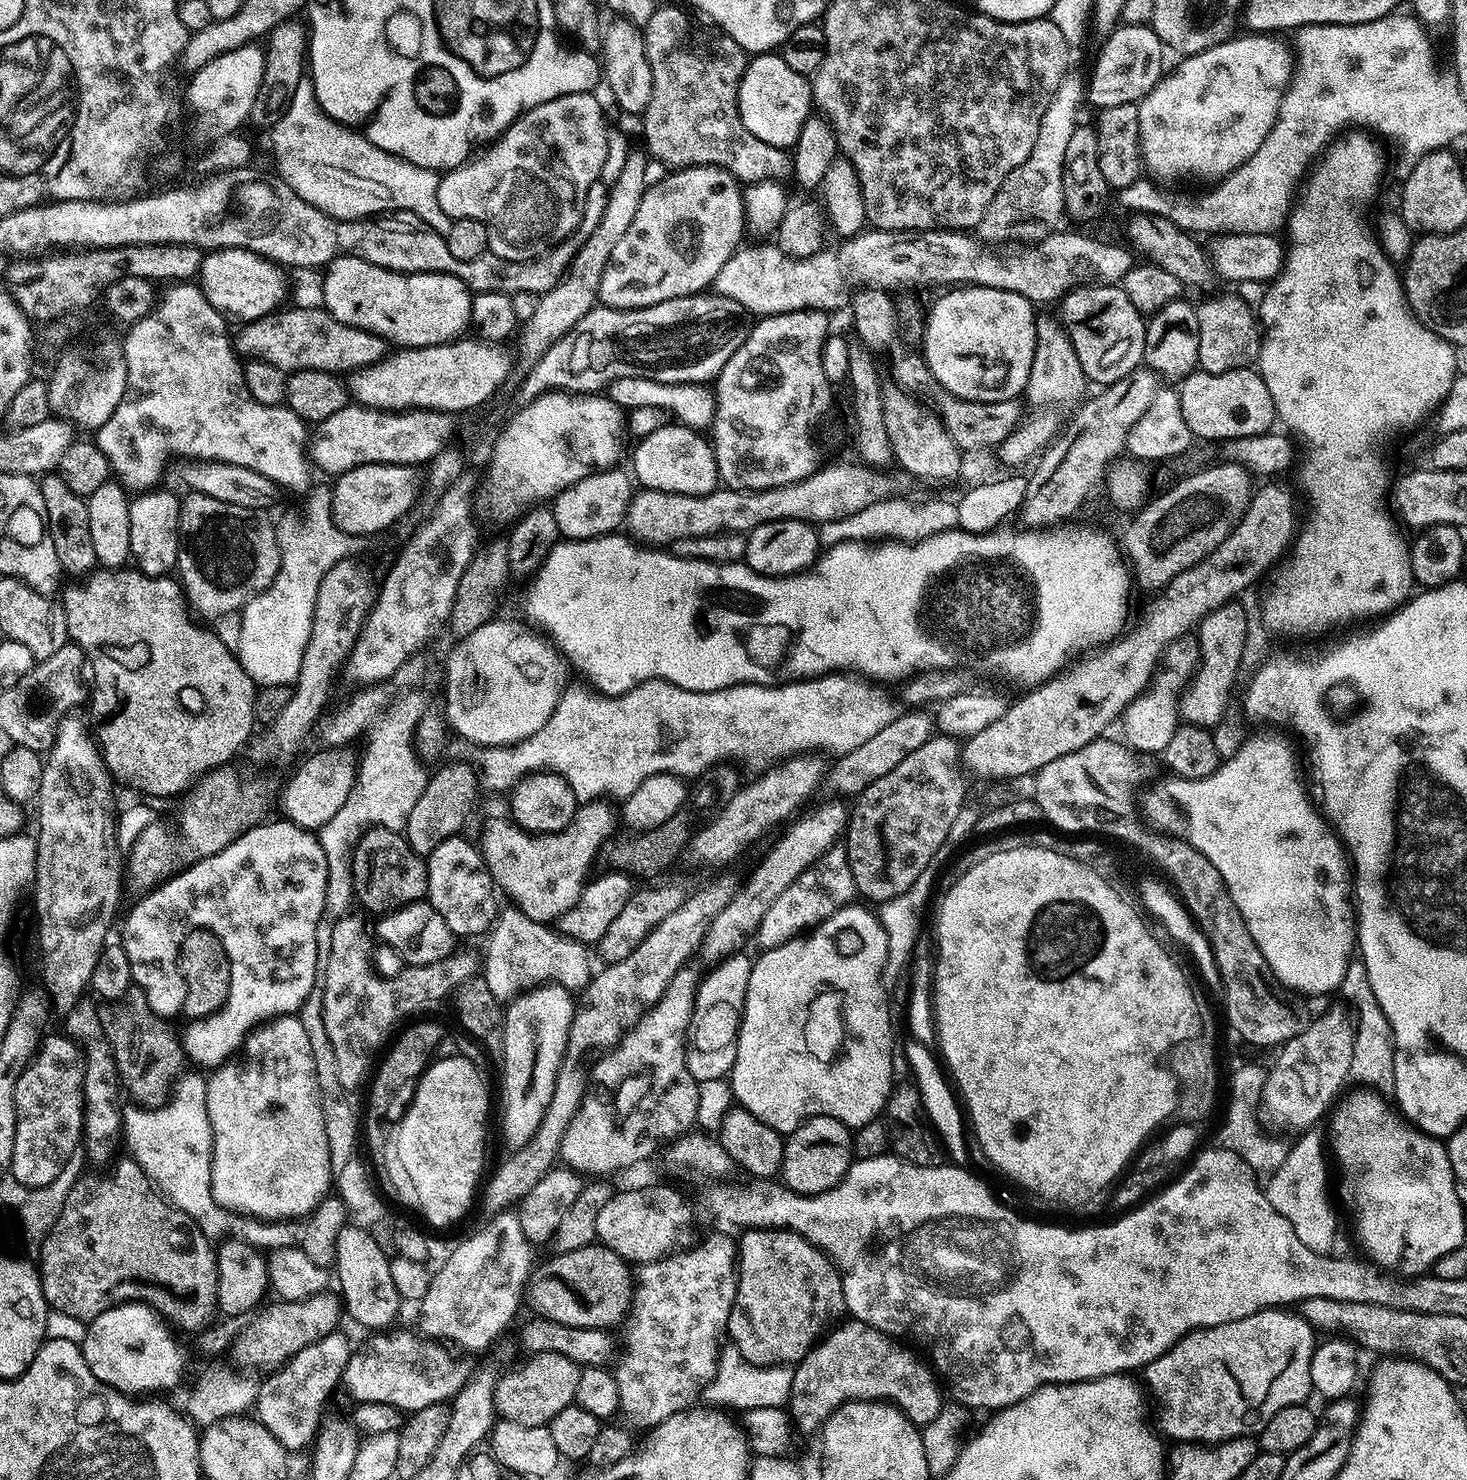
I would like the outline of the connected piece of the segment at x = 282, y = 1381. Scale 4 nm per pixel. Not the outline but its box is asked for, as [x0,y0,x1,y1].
[255,1330,350,1453]

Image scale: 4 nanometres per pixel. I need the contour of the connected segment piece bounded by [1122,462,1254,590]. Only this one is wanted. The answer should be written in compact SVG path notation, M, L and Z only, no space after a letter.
M1219 463L1178 481L1161 496L1153 495L1133 515L1136 517L1124 532L1122 546L1139 587L1163 590L1175 576L1206 558L1240 521L1254 492L1253 481L1242 466Z

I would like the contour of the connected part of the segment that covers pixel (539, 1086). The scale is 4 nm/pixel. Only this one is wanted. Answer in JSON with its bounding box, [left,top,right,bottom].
[500,984,575,1149]

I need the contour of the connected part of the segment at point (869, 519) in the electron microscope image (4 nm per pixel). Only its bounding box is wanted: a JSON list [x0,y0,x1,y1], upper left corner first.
[817,497,958,546]

